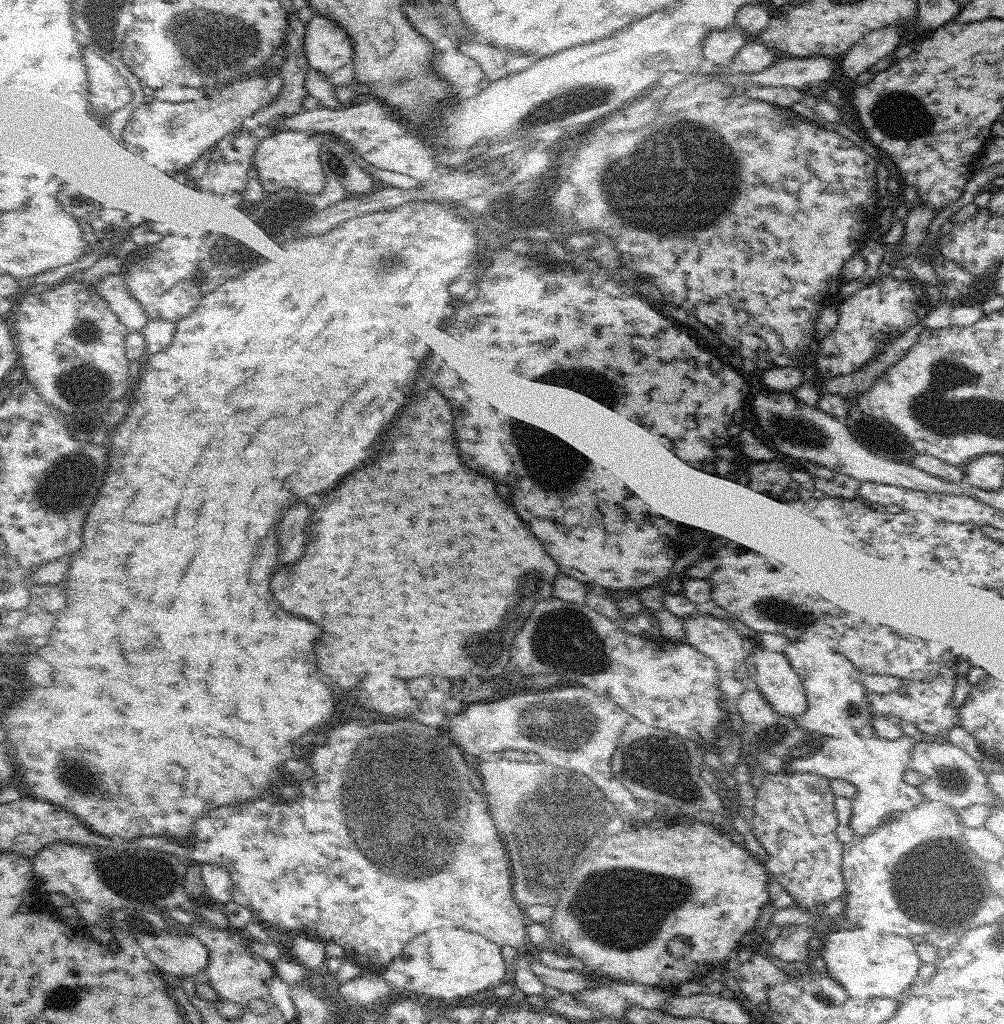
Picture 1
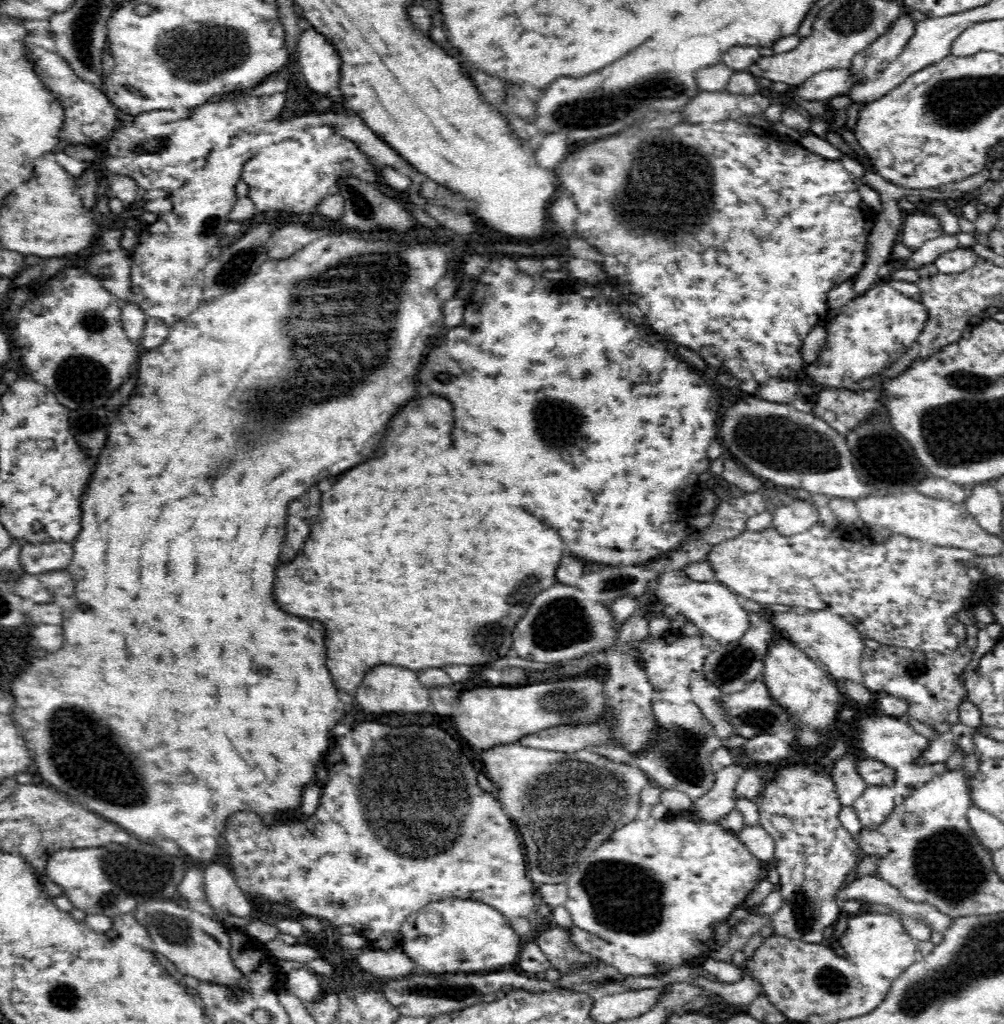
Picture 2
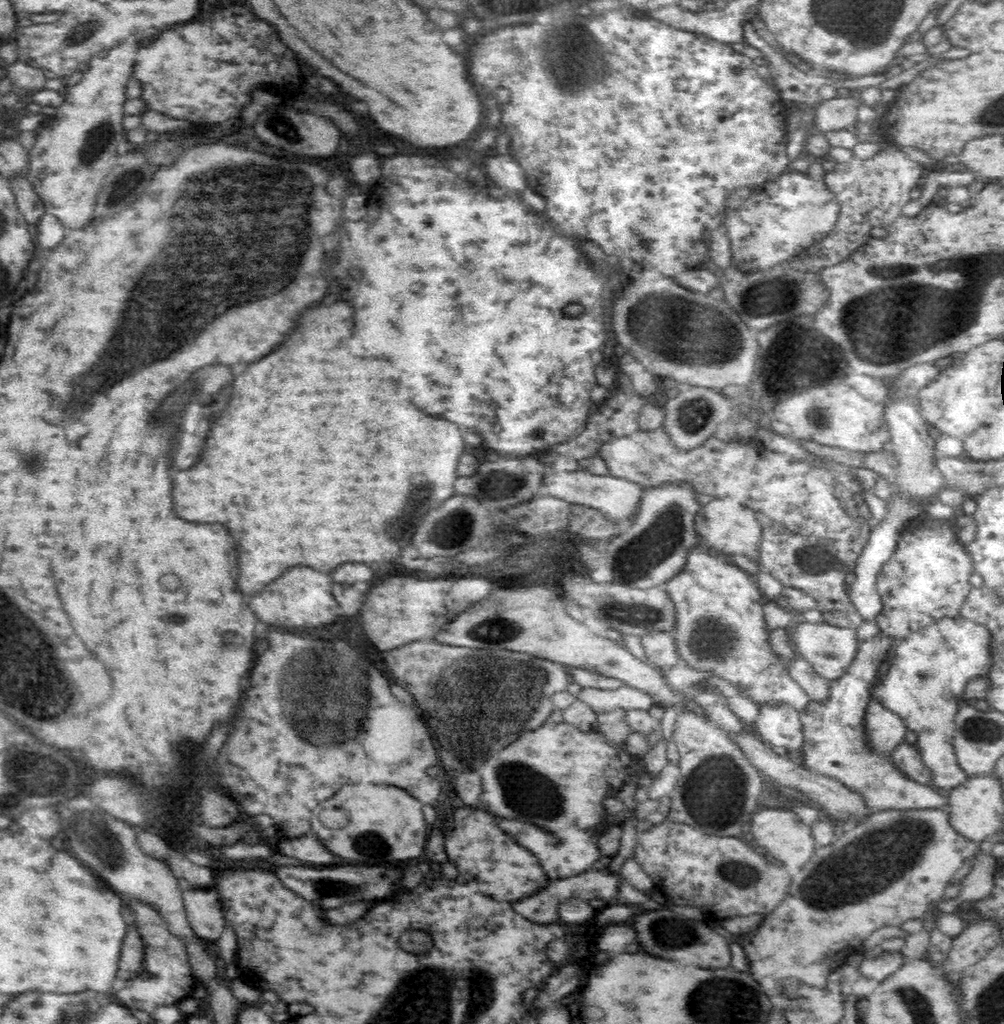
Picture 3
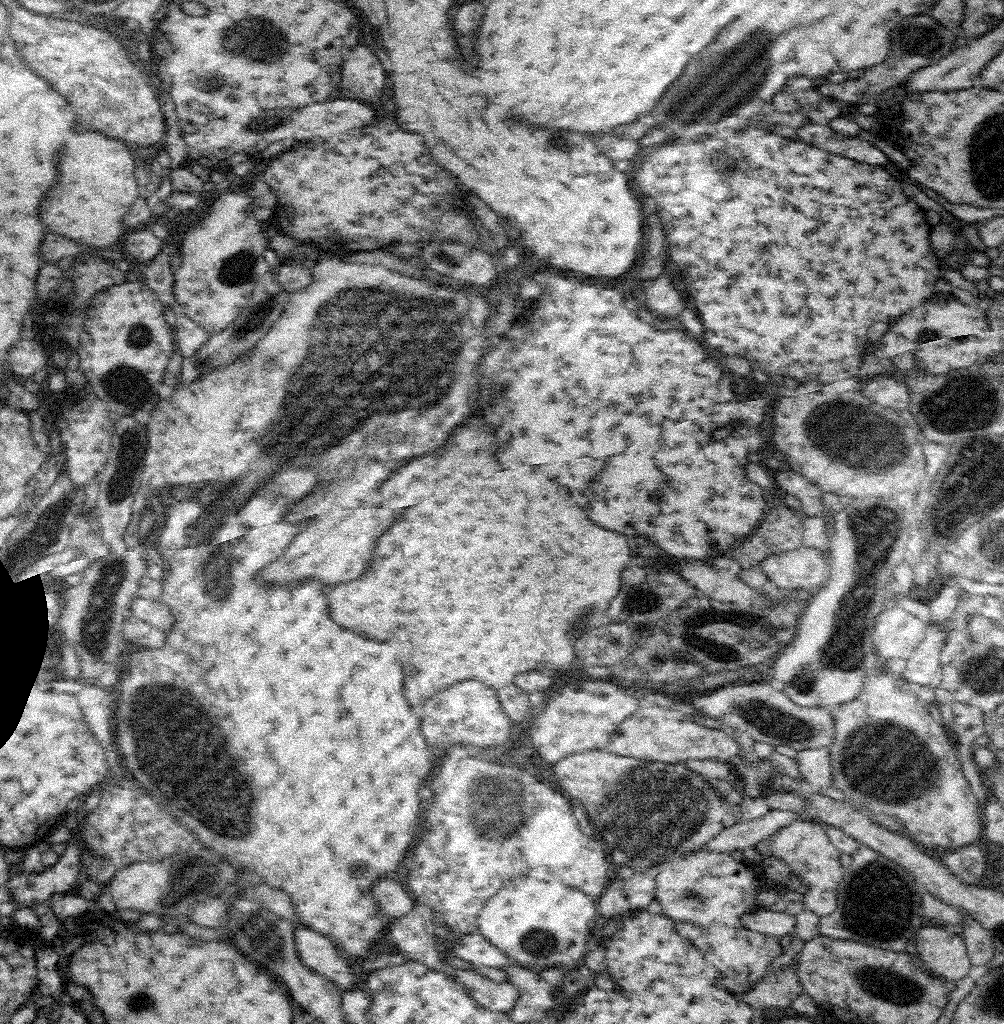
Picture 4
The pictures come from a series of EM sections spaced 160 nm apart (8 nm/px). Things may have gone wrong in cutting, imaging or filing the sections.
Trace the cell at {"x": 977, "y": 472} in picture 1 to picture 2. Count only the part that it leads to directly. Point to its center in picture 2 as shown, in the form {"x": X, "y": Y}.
{"x": 986, "y": 504}

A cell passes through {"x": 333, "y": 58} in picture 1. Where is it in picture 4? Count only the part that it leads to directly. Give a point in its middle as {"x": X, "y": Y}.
{"x": 362, "y": 75}

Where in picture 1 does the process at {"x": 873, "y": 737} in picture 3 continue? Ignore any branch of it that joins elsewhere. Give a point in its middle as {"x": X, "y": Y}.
{"x": 987, "y": 846}

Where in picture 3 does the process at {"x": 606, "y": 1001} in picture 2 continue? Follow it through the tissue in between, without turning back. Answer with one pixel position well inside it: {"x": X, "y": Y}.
{"x": 542, "y": 907}

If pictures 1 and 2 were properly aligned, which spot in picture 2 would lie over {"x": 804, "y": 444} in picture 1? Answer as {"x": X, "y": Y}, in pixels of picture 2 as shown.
{"x": 796, "y": 460}

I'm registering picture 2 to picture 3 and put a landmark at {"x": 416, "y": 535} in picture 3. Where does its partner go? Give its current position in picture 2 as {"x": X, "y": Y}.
{"x": 508, "y": 642}

